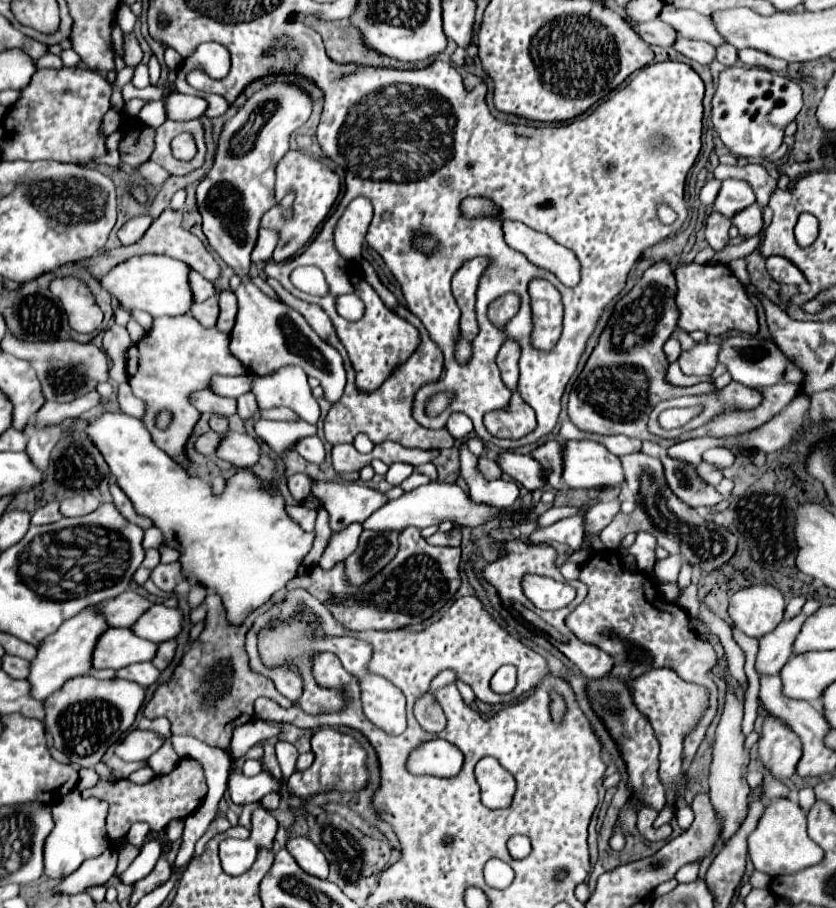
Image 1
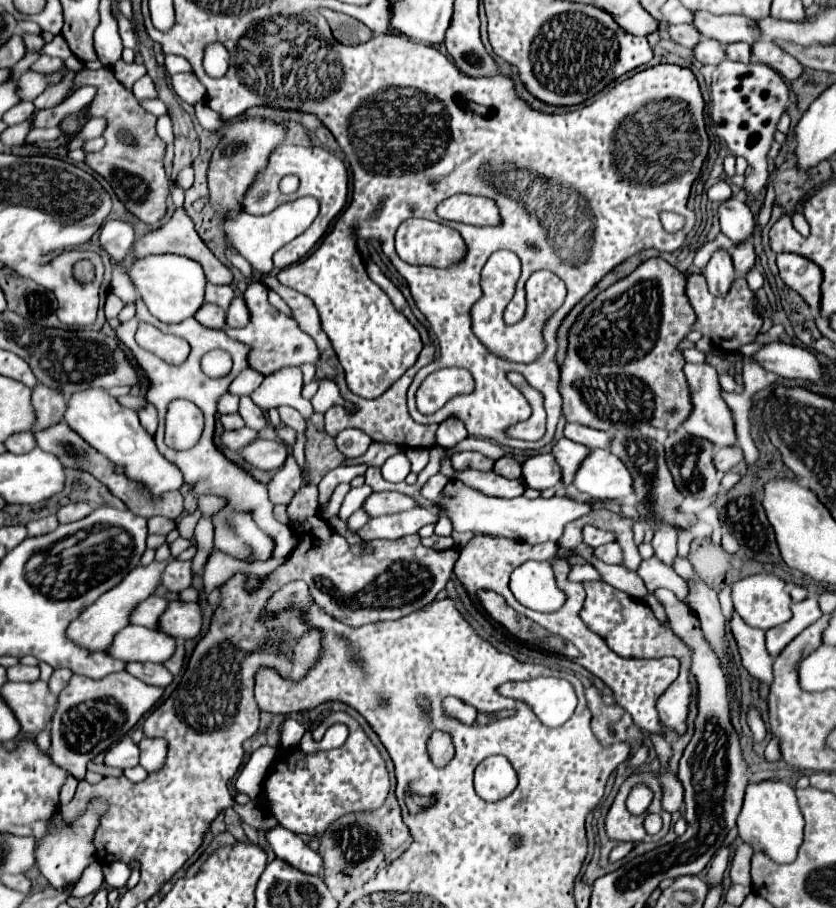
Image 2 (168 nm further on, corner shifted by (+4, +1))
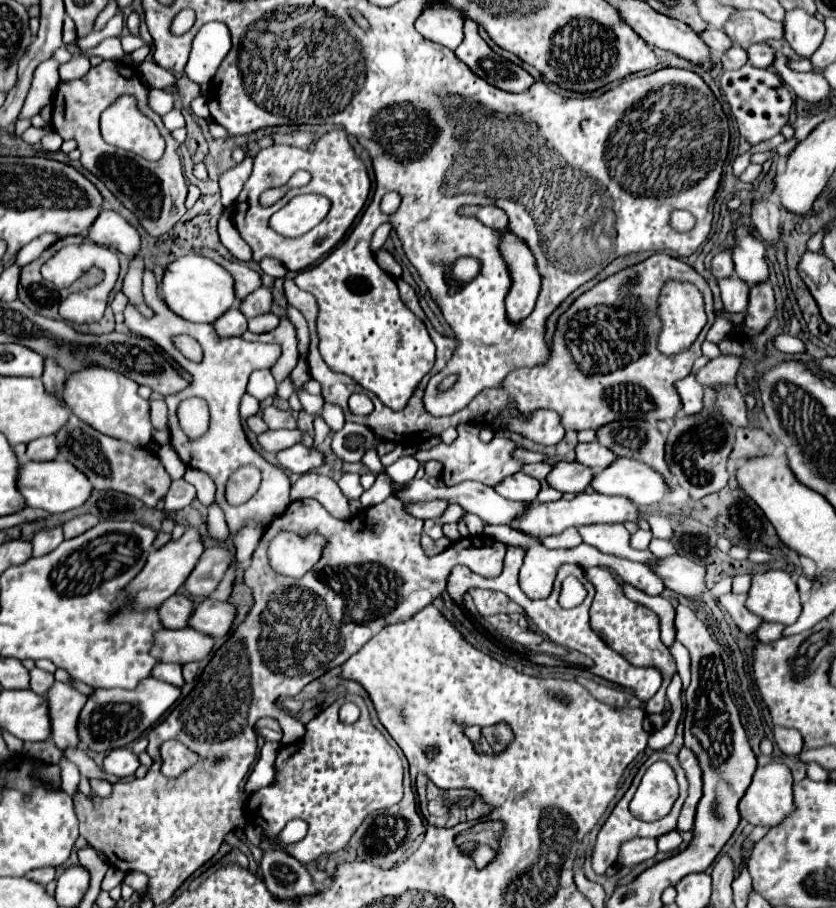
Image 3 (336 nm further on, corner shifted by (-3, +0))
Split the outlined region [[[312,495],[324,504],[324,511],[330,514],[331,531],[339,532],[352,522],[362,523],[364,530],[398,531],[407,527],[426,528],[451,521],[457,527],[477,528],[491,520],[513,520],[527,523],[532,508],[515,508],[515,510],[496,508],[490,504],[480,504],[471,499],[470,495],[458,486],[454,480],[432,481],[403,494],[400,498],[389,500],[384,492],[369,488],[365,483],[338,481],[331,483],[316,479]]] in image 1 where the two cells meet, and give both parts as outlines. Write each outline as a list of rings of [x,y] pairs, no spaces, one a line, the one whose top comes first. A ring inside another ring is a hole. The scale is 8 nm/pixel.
[[[316,479],[312,495],[324,504],[323,510],[330,514],[330,528],[334,532],[339,532],[352,522],[365,522],[390,501],[384,492],[357,481],[331,483]]]
[[[448,479],[443,482],[437,480],[410,490],[400,498],[390,500],[388,504],[378,508],[368,520],[362,522],[362,525],[364,530],[402,532],[407,527],[423,529],[451,521],[461,529],[477,528],[491,522],[491,520],[513,520],[513,522],[527,523],[532,508],[525,506],[524,508],[509,510],[496,508],[490,504],[480,504],[471,499],[470,495],[454,480]]]

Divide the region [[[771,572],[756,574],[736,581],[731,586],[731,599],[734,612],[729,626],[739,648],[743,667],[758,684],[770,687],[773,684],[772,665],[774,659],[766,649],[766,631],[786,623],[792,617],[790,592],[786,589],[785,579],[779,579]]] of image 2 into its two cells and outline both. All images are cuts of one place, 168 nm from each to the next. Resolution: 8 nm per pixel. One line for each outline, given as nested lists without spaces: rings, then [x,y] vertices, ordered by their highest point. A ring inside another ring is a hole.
[[[770,573],[745,577],[745,579],[740,579],[740,581],[736,581],[731,586],[734,612],[740,615],[746,625],[762,631],[768,631],[772,627],[786,623],[792,617],[790,608],[792,600],[790,592],[786,589],[785,579],[781,580],[779,577],[775,577],[775,575],[770,575]]]
[[[733,612],[729,626],[739,648],[743,667],[758,684],[770,687],[773,684],[772,665],[774,659],[766,649],[766,631],[749,627],[740,615]]]

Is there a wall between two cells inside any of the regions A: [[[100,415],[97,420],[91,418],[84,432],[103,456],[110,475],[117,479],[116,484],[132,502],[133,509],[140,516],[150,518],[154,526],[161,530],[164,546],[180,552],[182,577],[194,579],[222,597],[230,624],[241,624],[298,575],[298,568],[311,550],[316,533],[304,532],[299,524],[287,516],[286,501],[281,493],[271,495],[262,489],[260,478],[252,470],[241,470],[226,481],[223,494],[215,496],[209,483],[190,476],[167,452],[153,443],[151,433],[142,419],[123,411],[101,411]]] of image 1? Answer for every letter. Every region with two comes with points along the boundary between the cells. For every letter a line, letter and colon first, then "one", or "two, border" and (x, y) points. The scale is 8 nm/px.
A: one

